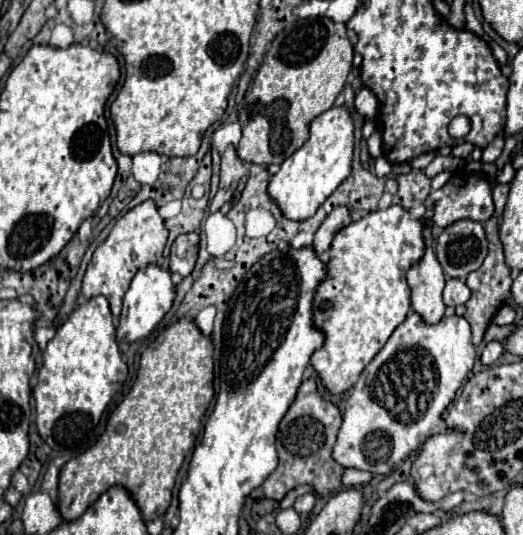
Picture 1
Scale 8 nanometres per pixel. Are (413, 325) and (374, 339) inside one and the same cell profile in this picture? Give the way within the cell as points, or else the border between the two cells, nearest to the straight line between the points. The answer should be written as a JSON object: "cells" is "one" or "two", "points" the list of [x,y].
{"cells":"two","points":[[346,395],[357,384],[364,368],[382,350],[392,332],[406,320],[411,311]]}

